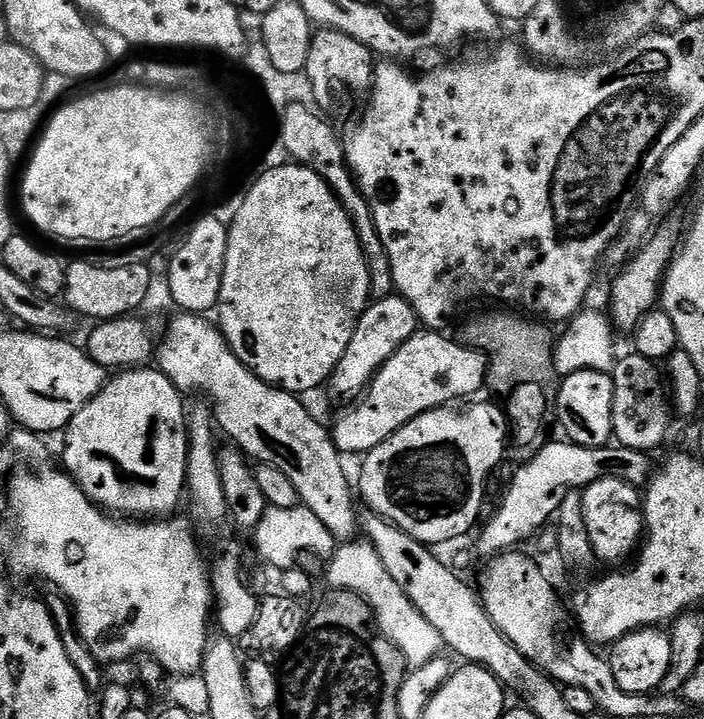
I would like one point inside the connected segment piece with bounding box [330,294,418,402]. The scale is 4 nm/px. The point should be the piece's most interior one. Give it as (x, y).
(386, 324)

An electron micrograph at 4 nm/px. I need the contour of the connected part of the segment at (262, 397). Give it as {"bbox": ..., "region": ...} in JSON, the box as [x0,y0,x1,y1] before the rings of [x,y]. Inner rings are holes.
{"bbox":[158,312,358,542],"region":[[[180,312],[176,314],[176,317],[168,324],[168,329],[165,330],[164,336],[162,332],[162,339],[158,344],[158,363],[159,371],[164,372],[170,378],[170,382],[175,388],[180,389],[181,393],[189,394],[188,392],[205,392],[208,395],[207,403],[210,405],[212,415],[215,423],[218,425],[219,431],[224,432],[228,436],[232,436],[231,443],[235,447],[239,448],[245,456],[248,457],[249,461],[255,462],[256,464],[269,464],[270,466],[278,466],[278,470],[282,470],[282,474],[286,474],[286,478],[290,478],[290,482],[294,482],[294,490],[298,490],[300,495],[300,504],[305,508],[314,510],[314,514],[318,514],[318,522],[322,522],[324,531],[330,533],[331,536],[337,540],[337,542],[348,542],[353,539],[352,536],[355,532],[358,532],[358,511],[356,512],[356,504],[352,501],[352,492],[354,496],[354,484],[348,481],[348,476],[344,473],[344,464],[342,461],[342,454],[337,450],[336,443],[332,441],[332,433],[327,427],[323,428],[314,417],[308,413],[308,408],[303,404],[299,395],[287,392],[281,388],[275,388],[272,384],[267,384],[264,380],[259,380],[258,377],[248,367],[238,359],[238,357],[232,352],[231,346],[228,344],[228,339],[224,336],[223,332],[220,331],[219,327],[215,323],[212,324],[203,315],[194,312]]]}

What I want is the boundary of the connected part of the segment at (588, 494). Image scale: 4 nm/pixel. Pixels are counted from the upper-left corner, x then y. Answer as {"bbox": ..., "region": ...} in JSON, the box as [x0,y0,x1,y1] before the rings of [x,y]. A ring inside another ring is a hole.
{"bbox":[582,476,646,566],"region":[[[607,476],[588,485],[582,493],[586,530],[589,531],[595,559],[612,564],[608,566],[619,565],[616,564],[619,560],[627,561],[639,549],[646,532],[641,489],[637,485]]]}

